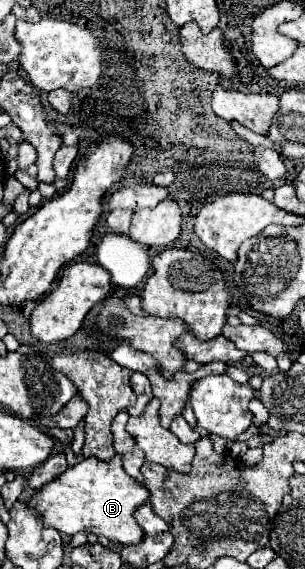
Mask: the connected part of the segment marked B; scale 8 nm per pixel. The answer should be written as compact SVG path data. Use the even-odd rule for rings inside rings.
M113 456L109 462L85 458L73 468L67 468L65 474L37 490L31 500L27 500L27 506L31 506L41 516L45 528L51 526L61 534L73 536L77 532L93 532L119 544L137 544L141 542L143 532L133 520L133 508L145 500L149 500L149 490L125 474L121 456Z

